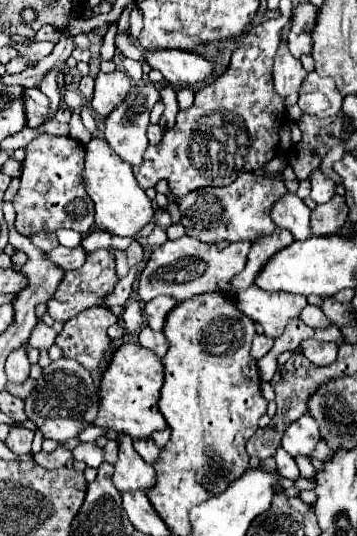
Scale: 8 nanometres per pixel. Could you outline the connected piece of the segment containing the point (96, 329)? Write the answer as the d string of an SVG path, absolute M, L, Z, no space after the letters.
M106 307L84 309L78 317L66 321L62 333L56 337L56 345L62 349L64 357L76 359L88 371L100 367L112 339L106 329L114 325L118 317Z

